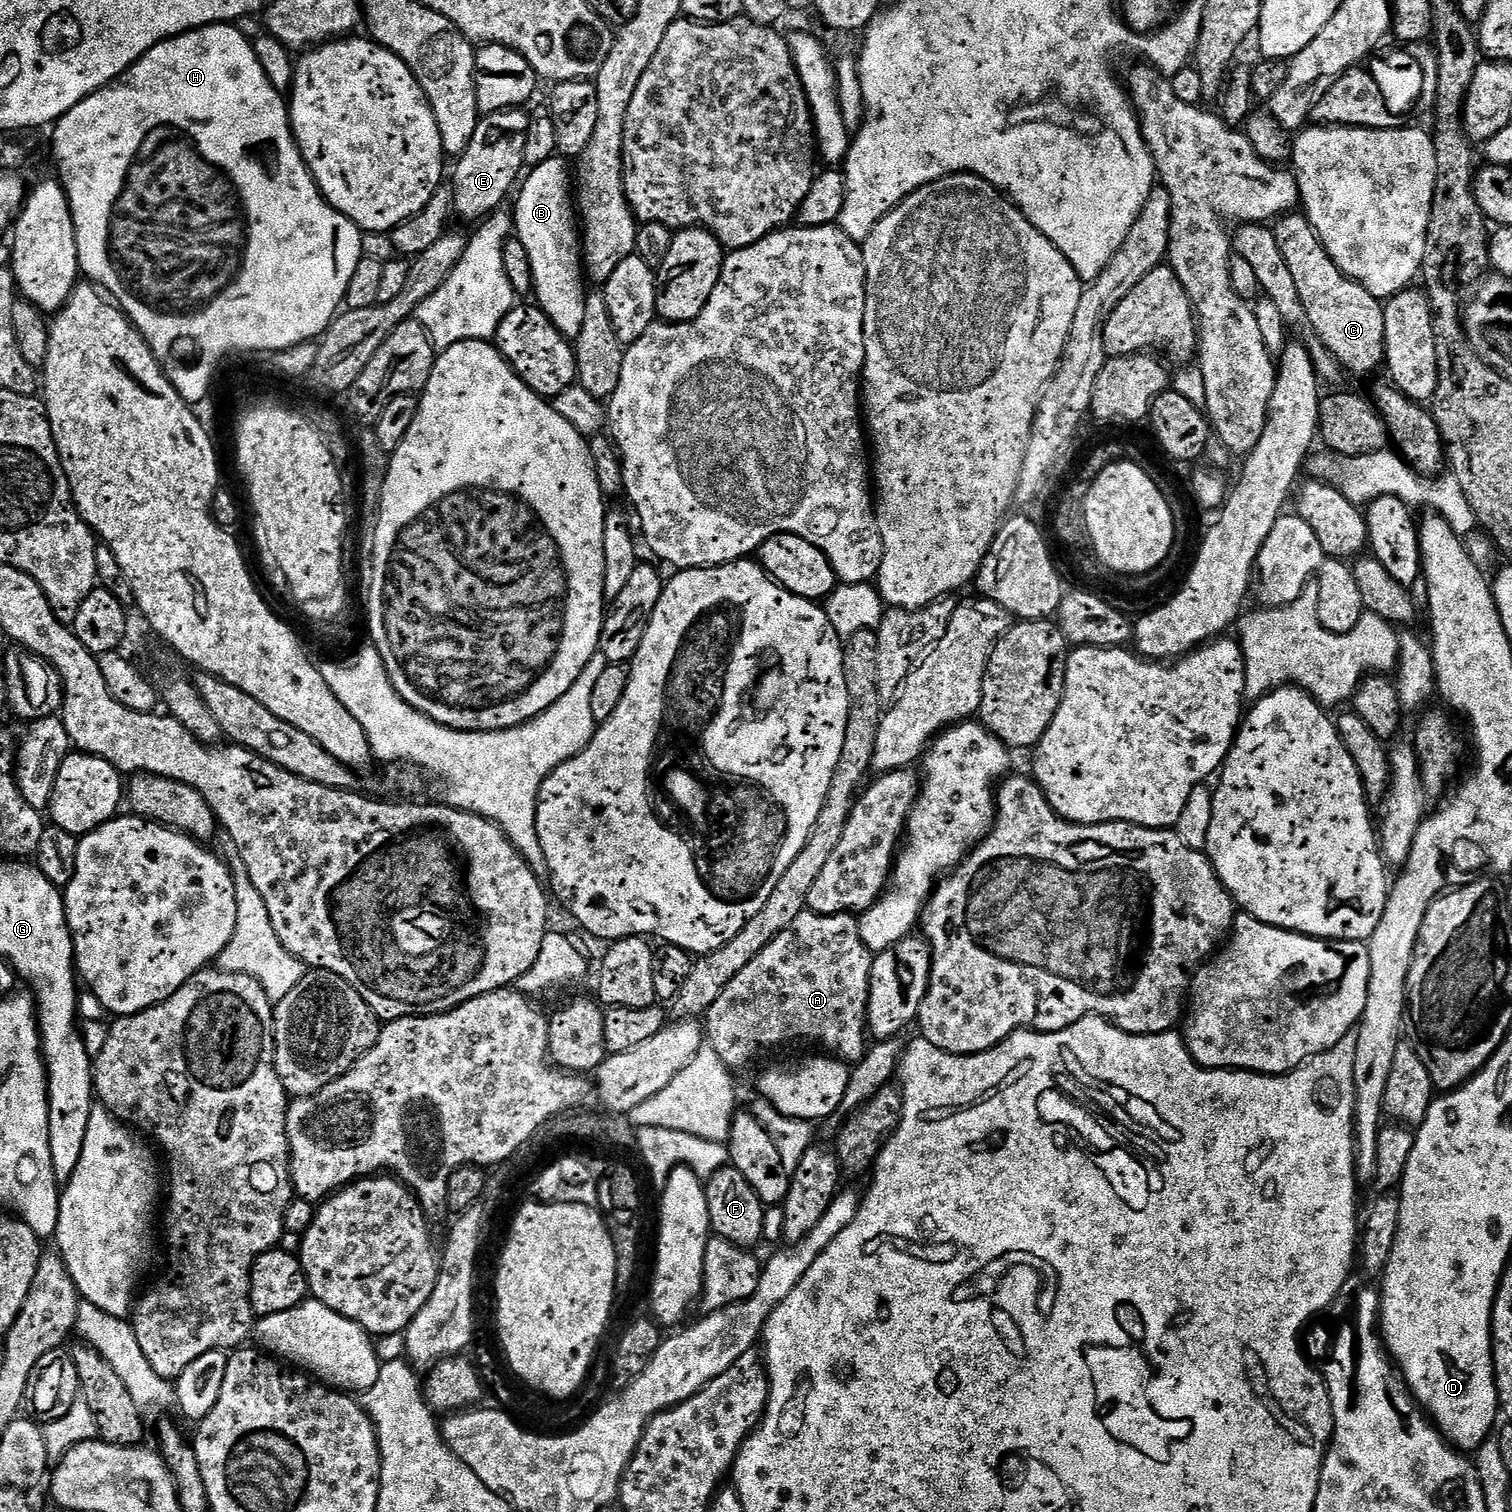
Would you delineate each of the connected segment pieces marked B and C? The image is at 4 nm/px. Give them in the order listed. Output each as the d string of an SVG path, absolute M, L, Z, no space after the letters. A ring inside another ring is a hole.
M554 155L531 169L523 177L515 200L514 236L530 254L536 282L535 303L549 316L561 334L574 338L582 330L582 318L586 318L586 273L578 208L574 203L574 176L569 161Z
M1303 214L1285 215L1275 225L1274 231L1278 238L1278 246L1282 250L1282 256L1286 258L1286 266L1290 266L1290 274L1294 274L1294 286L1298 286L1298 294L1304 307L1304 316L1306 320L1312 323L1312 328L1316 331L1313 333L1326 345L1333 357L1344 356L1344 352L1348 352L1348 356L1352 356L1352 360L1348 360L1348 363L1344 366L1346 369L1347 366L1352 364L1347 370L1349 373L1352 373L1355 368L1368 368L1372 373L1375 373L1376 370L1372 364L1375 364L1379 369L1380 365L1376 363L1376 360L1379 360L1381 364L1384 364L1386 360L1384 349L1384 339L1386 338L1384 304L1374 294L1370 294L1370 290L1366 290L1358 281L1347 276L1332 261L1327 249L1324 248L1324 243L1320 240L1320 235L1316 233L1307 216Z

